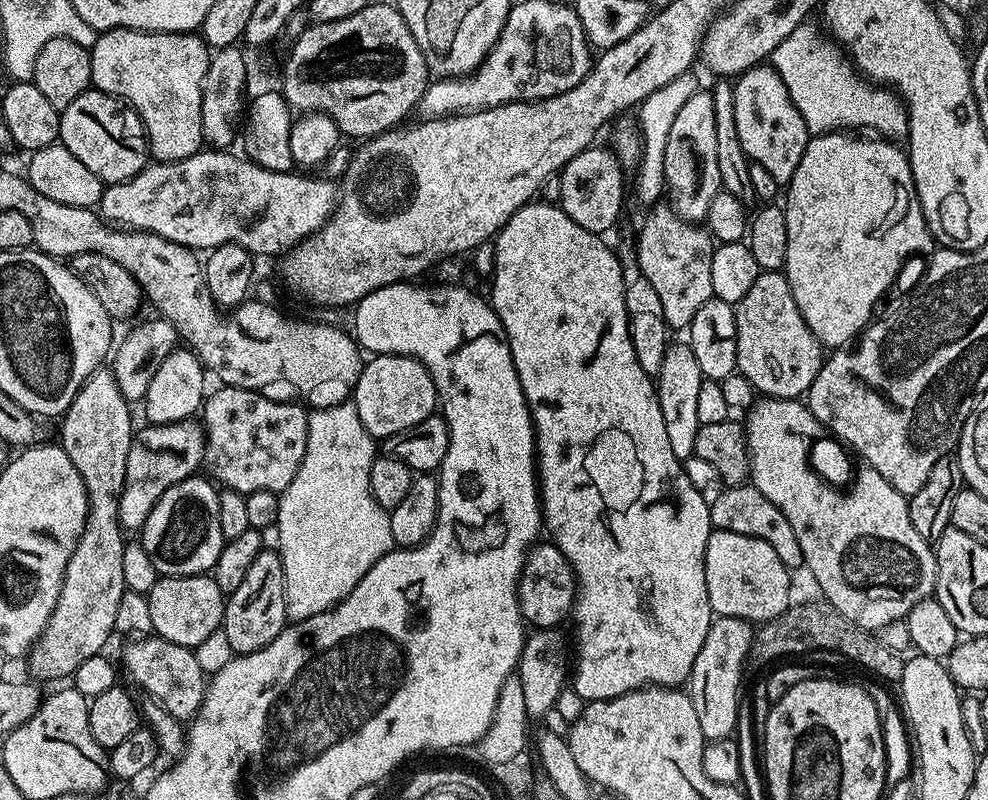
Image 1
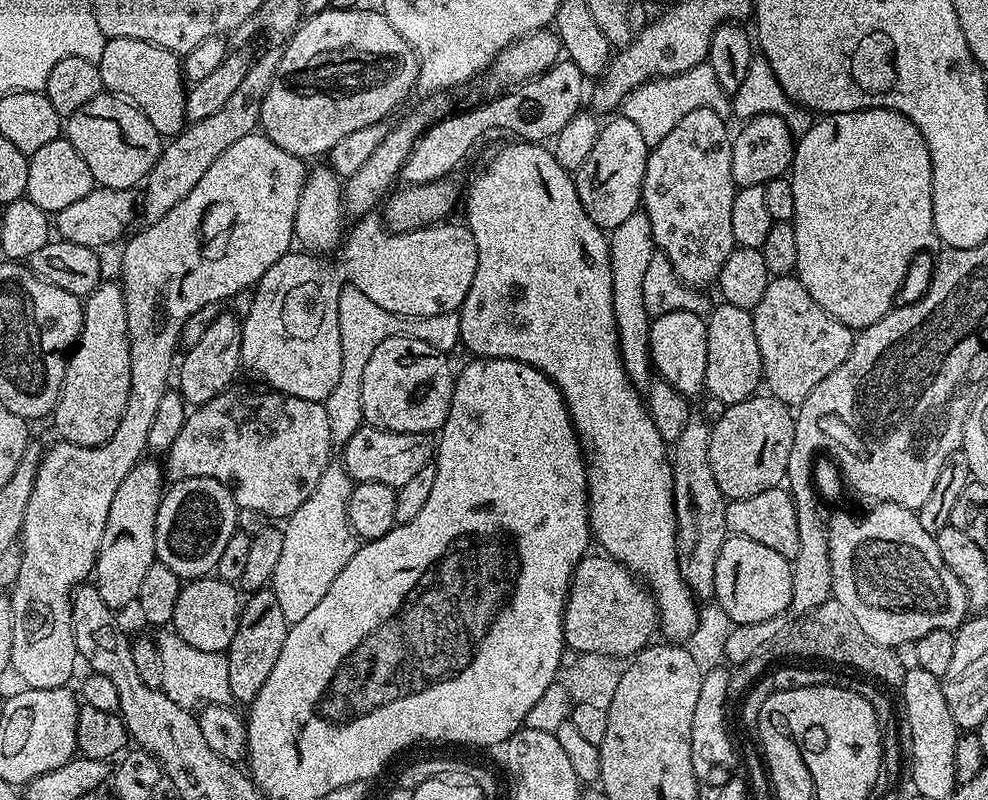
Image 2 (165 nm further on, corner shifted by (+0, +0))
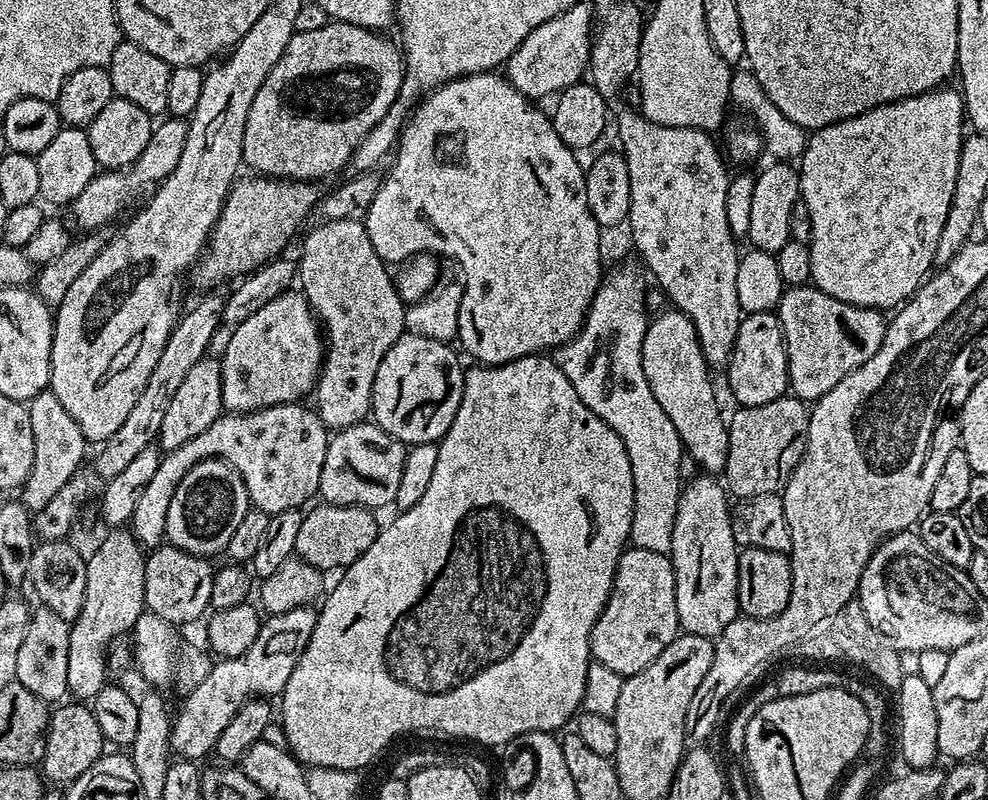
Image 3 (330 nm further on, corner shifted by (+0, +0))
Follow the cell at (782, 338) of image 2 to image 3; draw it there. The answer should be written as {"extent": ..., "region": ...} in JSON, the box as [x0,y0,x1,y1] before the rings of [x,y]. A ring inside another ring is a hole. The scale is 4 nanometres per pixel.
{"extent":[774,286,886,402],"region":[[[815,286],[785,287],[774,311],[784,335],[791,395],[805,402],[815,402],[826,390],[834,390],[850,370],[870,362],[882,346],[886,316],[881,309],[847,304]]]}

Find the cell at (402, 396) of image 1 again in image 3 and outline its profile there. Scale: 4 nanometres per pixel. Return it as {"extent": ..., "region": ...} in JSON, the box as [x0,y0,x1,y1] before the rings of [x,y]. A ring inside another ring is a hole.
{"extent":[371,334,465,446],"region":[[[405,334],[386,350],[386,358],[378,366],[378,374],[374,374],[374,390],[372,391],[371,419],[386,434],[398,438],[406,446],[413,444],[434,444],[441,440],[450,430],[454,422],[454,414],[458,414],[458,406],[464,393],[465,369],[460,368],[460,360],[456,357],[457,349],[451,343],[435,341]]]}

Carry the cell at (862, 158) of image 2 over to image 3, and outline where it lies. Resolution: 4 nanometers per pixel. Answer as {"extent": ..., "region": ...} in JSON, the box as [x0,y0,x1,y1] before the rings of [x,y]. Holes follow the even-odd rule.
{"extent":[798,86,966,310],"region":[[[941,86],[932,89],[931,92],[907,96],[901,100],[871,108],[857,116],[839,120],[825,128],[815,129],[807,137],[804,153],[798,159],[798,171],[800,199],[806,206],[806,210],[810,210],[812,223],[812,238],[807,243],[810,250],[811,283],[826,294],[830,294],[830,298],[838,298],[842,302],[863,308],[896,310],[912,299],[912,295],[933,271],[934,254],[938,250],[938,234],[942,234],[942,226],[946,226],[946,214],[950,214],[950,198],[954,198],[954,182],[958,182],[958,154],[966,135],[964,97],[955,87],[953,88]]]}

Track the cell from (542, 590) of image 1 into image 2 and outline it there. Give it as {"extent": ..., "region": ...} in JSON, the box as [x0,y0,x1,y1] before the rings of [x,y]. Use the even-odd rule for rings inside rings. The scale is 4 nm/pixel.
{"extent":[564,555,658,657],"region":[[[585,555],[578,561],[572,575],[572,585],[568,587],[568,597],[564,603],[564,643],[578,652],[596,652],[598,655],[633,657],[647,648],[652,636],[658,632],[658,613],[651,592],[623,564],[607,555]]]}

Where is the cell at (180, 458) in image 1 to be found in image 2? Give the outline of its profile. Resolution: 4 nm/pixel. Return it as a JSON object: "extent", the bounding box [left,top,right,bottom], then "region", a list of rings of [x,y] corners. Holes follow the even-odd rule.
{"extent":[94,458,166,610],"region":[[[142,458],[122,478],[122,486],[110,501],[110,514],[106,514],[106,530],[102,530],[102,542],[98,546],[94,583],[102,602],[114,610],[121,610],[127,604],[136,604],[138,586],[146,578],[150,566],[156,559],[156,519],[160,498],[166,491],[166,477],[163,467],[149,458]]]}

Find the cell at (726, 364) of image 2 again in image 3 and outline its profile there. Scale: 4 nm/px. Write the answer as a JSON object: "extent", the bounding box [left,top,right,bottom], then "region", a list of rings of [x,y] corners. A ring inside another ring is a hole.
{"extent":[726,311,789,408],"region":[[[775,311],[750,312],[741,319],[738,338],[734,338],[732,353],[726,365],[728,388],[737,405],[749,408],[774,402],[789,391],[788,359],[780,320]]]}

